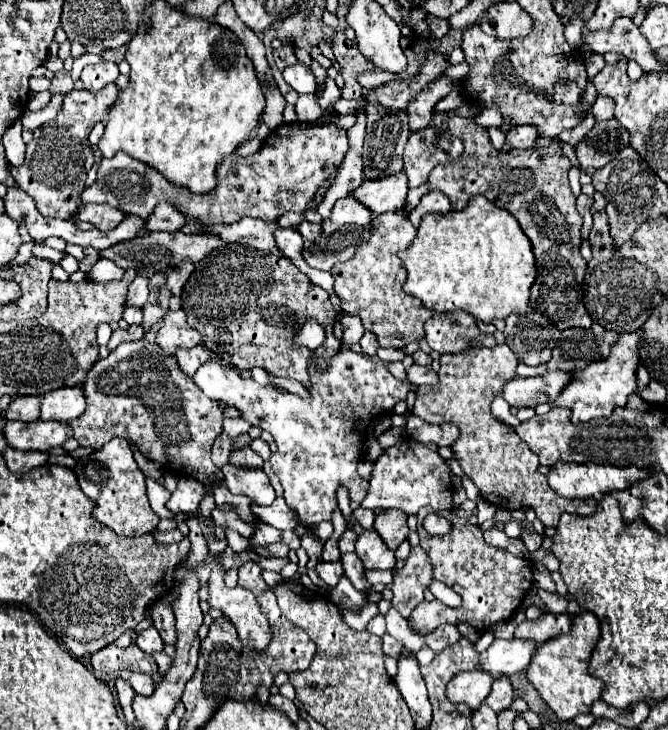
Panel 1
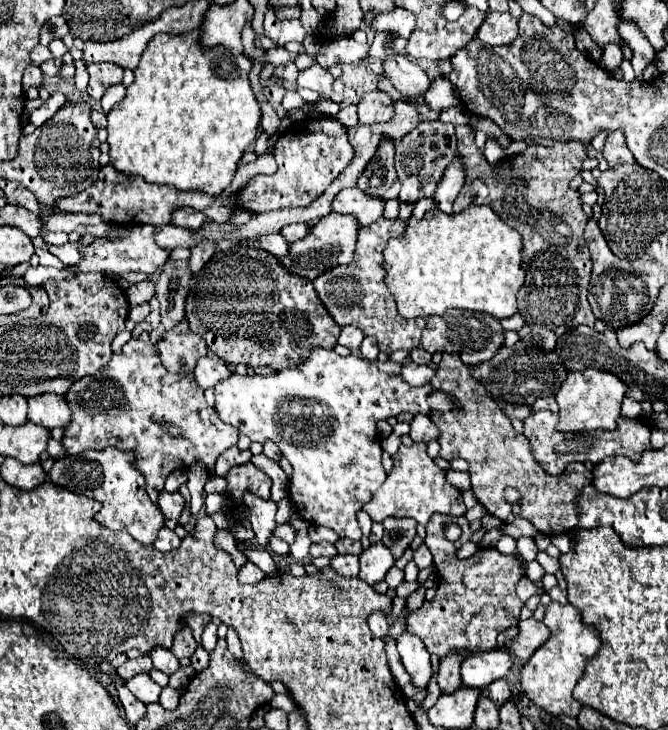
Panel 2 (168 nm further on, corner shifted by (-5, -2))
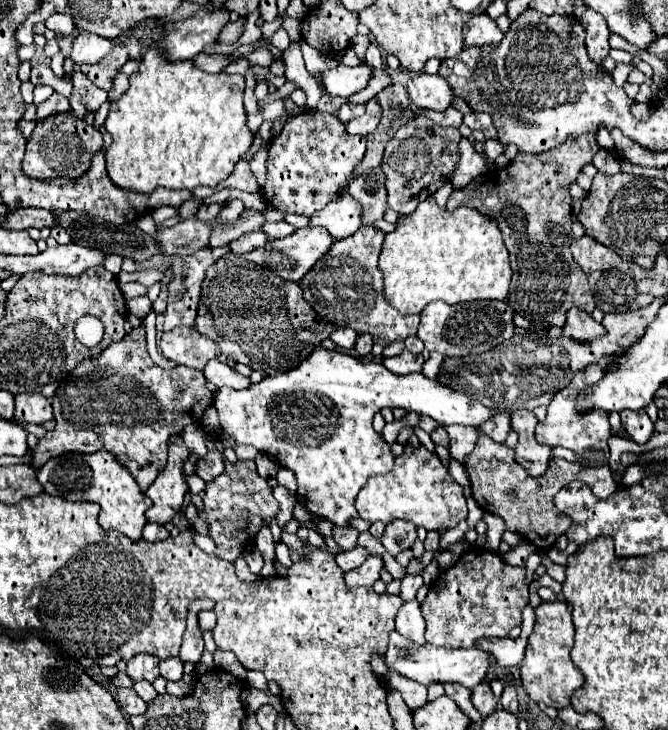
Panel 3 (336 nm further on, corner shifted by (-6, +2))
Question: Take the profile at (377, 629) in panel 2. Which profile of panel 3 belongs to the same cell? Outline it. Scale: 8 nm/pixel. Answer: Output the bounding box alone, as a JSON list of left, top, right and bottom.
[386,630,492,688]

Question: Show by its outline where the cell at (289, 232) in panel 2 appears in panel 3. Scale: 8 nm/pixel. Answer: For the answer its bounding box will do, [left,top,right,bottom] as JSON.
[262,220,294,240]

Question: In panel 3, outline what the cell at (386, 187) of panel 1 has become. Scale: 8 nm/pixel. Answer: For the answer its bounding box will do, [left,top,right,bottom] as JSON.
[310,194,362,240]

